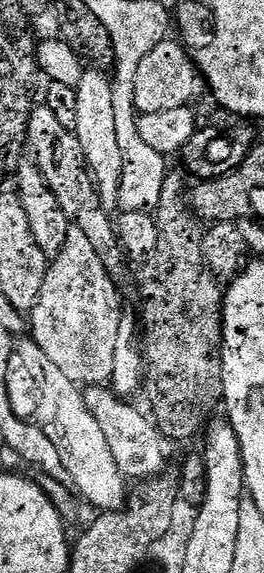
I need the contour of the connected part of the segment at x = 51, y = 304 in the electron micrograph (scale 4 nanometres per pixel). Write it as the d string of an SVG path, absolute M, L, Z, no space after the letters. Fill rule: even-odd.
M74 225L68 230L60 250L48 264L41 292L31 312L31 338L67 381L91 388L110 382L112 359L119 350L119 343L113 336L117 331L117 319L113 316L114 280L101 264L94 245L87 241L87 234Z

